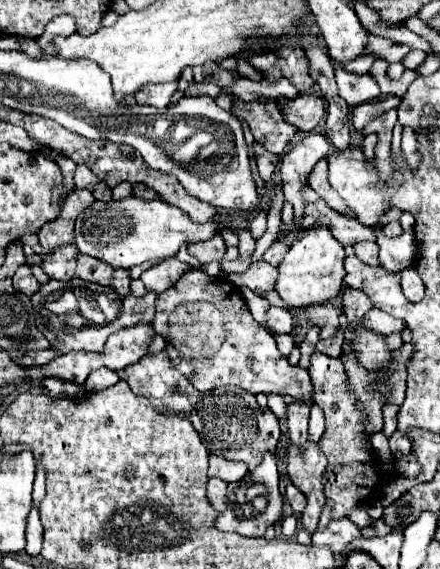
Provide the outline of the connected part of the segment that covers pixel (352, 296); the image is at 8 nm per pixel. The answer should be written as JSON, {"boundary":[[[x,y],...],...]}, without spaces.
{"boundary":[[[347,288],[345,294],[343,294],[343,312],[349,320],[349,328],[347,328],[347,334],[345,334],[345,340],[353,340],[353,334],[351,334],[351,324],[355,324],[355,320],[363,318],[367,310],[371,310],[373,304],[369,298],[365,298],[365,294],[353,290],[353,288]]]}

